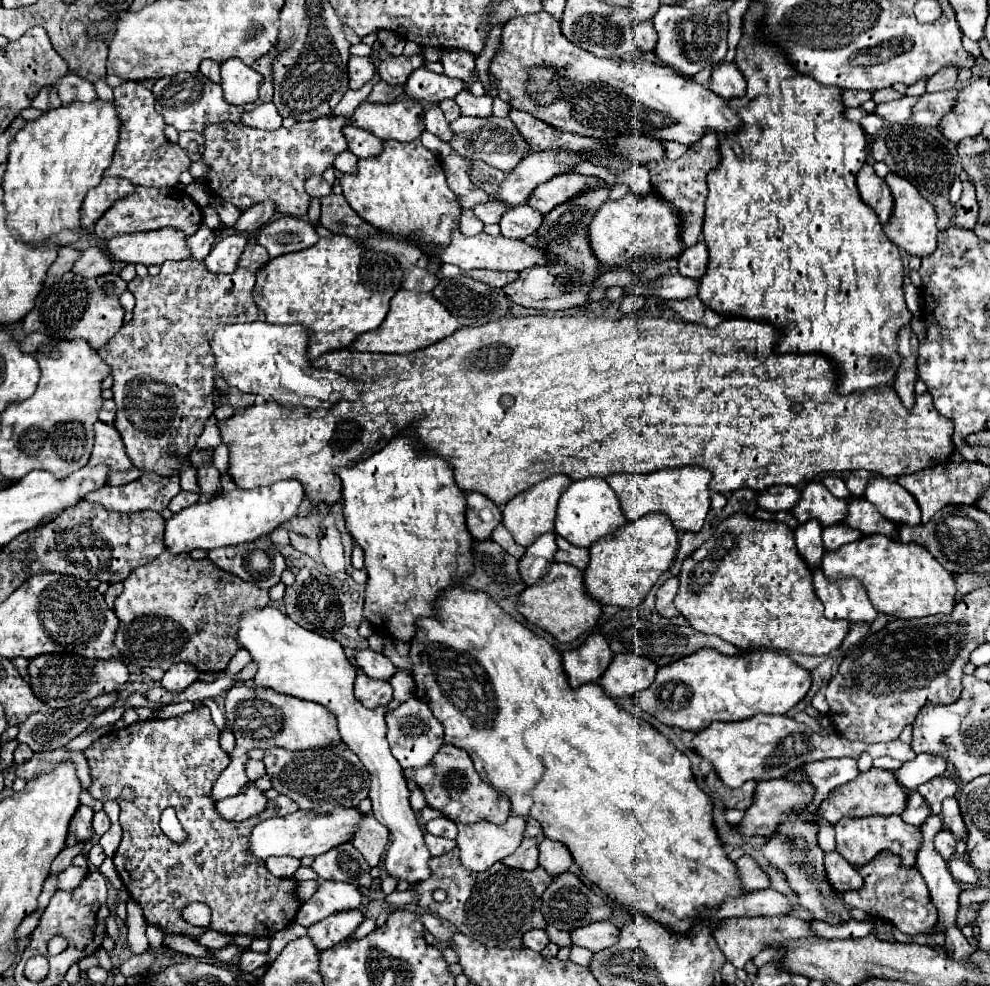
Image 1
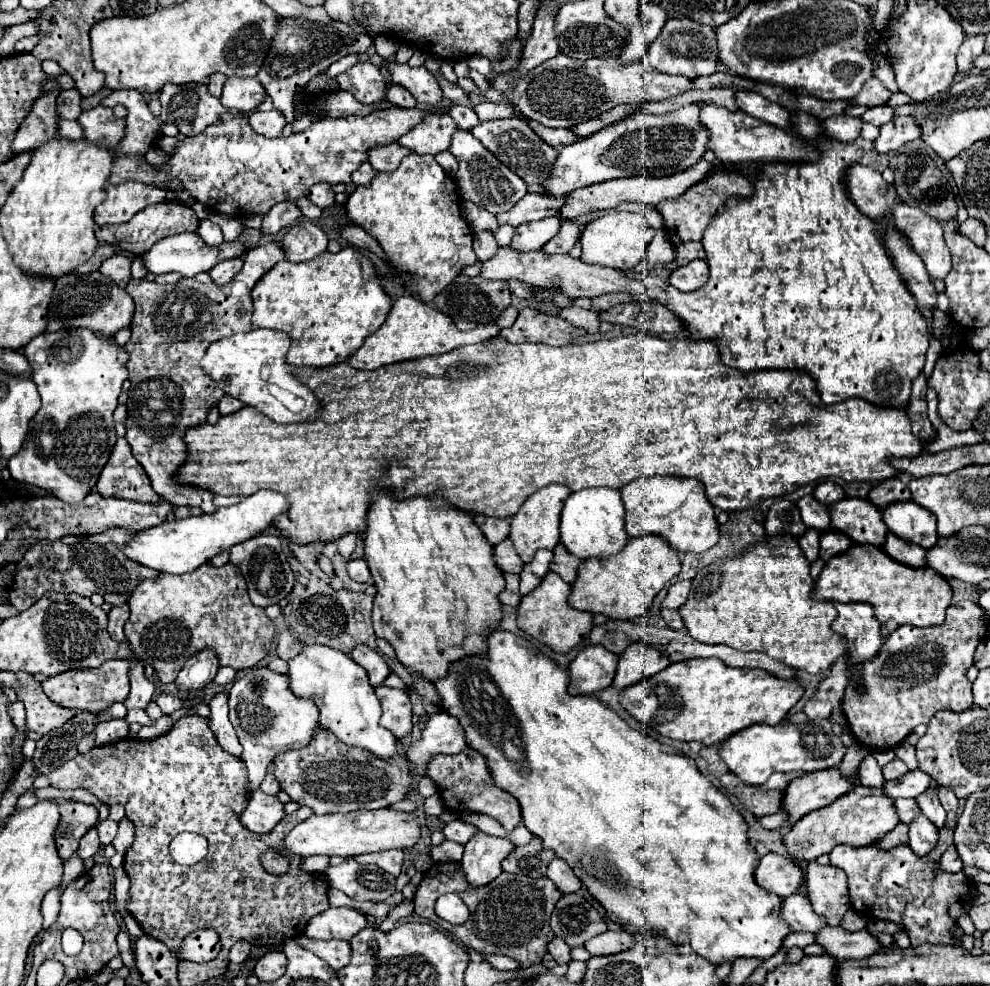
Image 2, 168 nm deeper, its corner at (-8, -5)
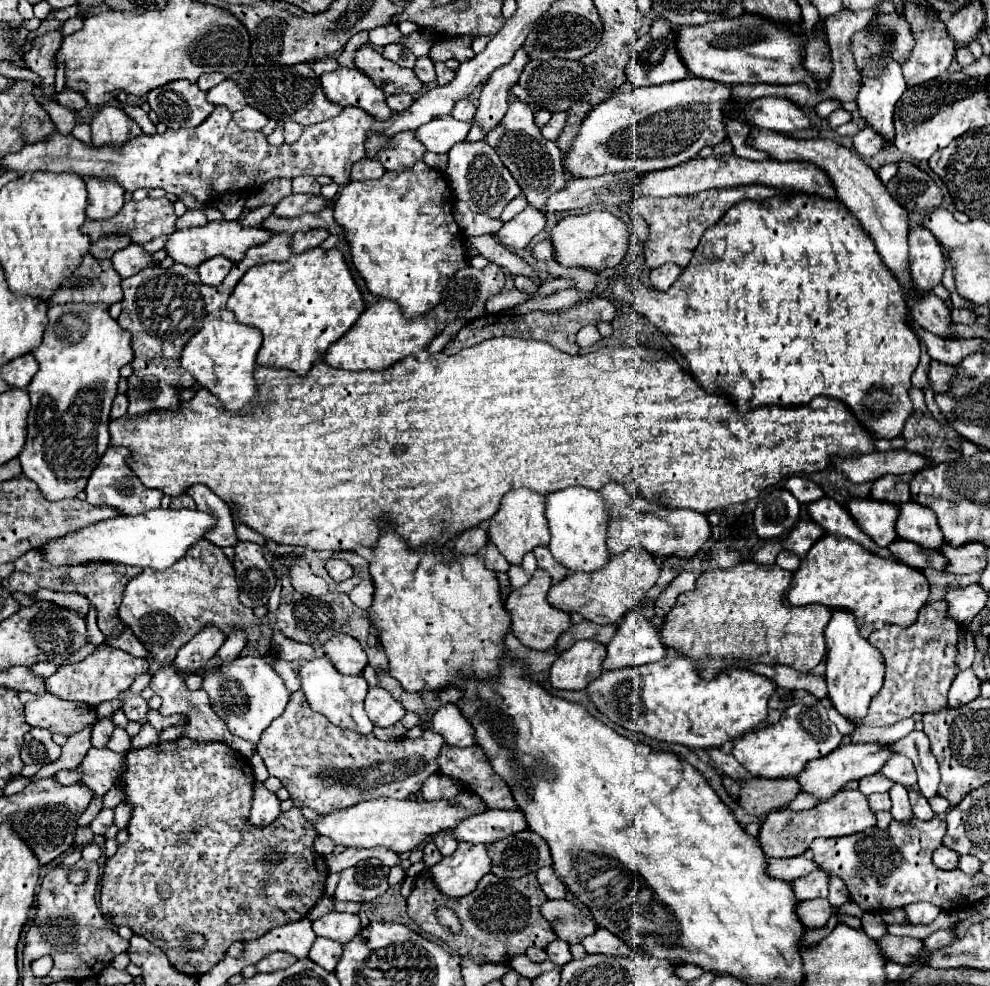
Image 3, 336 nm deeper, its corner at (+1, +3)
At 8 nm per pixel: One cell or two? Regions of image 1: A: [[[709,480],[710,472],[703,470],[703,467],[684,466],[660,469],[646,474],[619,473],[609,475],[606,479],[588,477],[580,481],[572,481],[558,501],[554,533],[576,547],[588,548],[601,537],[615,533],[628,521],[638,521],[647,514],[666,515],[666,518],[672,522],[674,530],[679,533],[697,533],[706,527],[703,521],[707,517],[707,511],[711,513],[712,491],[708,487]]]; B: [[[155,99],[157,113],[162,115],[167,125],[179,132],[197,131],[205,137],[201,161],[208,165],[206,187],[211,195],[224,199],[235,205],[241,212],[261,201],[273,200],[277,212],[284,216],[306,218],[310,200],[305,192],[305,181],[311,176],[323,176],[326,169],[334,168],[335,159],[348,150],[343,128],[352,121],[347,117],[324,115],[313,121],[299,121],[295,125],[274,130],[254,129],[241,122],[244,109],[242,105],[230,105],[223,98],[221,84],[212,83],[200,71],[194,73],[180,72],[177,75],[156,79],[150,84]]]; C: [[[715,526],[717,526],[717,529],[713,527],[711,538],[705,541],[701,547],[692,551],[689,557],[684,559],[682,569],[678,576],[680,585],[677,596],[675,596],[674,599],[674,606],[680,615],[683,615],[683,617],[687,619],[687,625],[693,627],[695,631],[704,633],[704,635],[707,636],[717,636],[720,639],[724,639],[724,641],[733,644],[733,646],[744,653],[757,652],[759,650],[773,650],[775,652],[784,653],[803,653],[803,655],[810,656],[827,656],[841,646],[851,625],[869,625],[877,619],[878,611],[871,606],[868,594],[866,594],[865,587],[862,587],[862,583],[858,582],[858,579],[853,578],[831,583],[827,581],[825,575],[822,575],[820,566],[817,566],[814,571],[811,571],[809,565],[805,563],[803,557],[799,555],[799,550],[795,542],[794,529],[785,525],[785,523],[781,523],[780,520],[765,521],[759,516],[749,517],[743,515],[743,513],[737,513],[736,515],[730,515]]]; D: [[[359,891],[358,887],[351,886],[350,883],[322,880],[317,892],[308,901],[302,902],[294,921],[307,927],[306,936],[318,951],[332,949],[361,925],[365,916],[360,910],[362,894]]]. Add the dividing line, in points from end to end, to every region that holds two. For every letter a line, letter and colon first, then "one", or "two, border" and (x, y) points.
A: two, border (605, 479), (616, 495), (620, 509), (628, 520)
B: two, border (240, 122), (224, 120), (211, 123), (202, 132)
C: two, border (812, 571), (813, 590), (823, 605), (824, 615), (829, 619), (843, 619), (850, 625)
D: two, border (359, 909), (333, 913), (307, 928)

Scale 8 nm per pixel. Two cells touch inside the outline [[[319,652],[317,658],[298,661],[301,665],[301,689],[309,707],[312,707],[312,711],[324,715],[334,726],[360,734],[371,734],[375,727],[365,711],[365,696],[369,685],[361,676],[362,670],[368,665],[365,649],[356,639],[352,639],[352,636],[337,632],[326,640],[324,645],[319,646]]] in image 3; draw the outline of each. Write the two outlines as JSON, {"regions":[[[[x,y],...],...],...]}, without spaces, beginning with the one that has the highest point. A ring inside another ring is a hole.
{"regions":[[[[341,632],[335,633],[330,639],[319,646],[319,652],[328,657],[332,666],[345,675],[361,675],[368,665],[368,658],[363,646],[352,639],[352,636]]],[[[320,653],[317,658],[298,662],[301,665],[299,668],[301,689],[304,691],[309,707],[312,707],[312,711],[324,715],[327,720],[339,728],[347,728],[360,734],[372,733],[375,727],[365,711],[365,696],[367,696],[369,685],[363,676],[345,675],[338,672],[328,657],[324,657]]]]}

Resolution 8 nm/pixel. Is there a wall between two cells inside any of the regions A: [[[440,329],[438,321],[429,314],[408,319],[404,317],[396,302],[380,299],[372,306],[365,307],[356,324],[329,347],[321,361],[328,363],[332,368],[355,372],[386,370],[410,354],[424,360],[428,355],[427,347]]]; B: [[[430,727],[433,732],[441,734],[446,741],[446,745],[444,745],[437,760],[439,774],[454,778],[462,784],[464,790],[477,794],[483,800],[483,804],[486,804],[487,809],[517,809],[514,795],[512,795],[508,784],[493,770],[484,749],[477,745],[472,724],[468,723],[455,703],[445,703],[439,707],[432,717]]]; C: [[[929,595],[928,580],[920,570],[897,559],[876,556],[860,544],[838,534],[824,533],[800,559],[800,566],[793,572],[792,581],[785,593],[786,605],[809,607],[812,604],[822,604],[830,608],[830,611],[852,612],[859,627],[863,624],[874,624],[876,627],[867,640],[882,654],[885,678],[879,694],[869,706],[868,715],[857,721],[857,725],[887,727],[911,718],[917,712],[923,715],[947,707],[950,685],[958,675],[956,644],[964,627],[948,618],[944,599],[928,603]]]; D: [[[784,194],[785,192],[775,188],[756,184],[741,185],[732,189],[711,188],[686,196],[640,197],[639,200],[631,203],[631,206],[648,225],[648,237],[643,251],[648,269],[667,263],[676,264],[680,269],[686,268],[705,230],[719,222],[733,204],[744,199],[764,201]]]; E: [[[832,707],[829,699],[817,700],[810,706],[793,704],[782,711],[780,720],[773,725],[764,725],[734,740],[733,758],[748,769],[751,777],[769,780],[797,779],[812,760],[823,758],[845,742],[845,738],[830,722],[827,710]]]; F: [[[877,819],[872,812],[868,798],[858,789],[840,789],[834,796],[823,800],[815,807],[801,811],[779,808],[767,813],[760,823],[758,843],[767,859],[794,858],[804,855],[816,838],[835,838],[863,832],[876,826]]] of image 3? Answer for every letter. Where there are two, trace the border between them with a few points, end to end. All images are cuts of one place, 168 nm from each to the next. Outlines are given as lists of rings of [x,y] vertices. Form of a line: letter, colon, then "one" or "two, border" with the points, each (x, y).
A: one
B: two, border (446, 745), (460, 747), (476, 745)
C: two, border (927, 602), (917, 613), (913, 623), (906, 626), (887, 623), (876, 628)
D: one
E: one
F: one

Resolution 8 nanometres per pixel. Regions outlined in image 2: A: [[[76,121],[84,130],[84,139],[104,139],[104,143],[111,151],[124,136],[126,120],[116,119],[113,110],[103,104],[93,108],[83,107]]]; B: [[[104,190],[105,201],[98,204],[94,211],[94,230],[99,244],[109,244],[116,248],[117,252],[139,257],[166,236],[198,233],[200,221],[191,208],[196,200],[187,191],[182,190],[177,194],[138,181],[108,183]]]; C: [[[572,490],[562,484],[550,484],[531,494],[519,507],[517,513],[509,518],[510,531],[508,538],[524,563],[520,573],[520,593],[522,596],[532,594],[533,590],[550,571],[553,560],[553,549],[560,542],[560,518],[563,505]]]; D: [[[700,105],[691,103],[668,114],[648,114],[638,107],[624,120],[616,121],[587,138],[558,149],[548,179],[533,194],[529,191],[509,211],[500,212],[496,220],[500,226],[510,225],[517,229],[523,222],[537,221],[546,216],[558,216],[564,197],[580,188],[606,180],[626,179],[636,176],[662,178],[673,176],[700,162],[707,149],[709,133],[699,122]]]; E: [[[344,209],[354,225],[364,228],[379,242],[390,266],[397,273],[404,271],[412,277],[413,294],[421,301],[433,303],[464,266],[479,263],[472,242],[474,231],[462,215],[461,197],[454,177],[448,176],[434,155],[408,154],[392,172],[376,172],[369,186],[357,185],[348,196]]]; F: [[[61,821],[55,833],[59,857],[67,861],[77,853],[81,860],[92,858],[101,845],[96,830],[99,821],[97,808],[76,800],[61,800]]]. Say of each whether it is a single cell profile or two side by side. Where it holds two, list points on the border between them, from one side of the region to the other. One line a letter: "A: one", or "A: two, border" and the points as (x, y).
A: one
B: two, border (190, 206), (178, 200), (152, 203), (137, 211), (127, 221), (95, 226)
C: two, border (552, 549), (540, 548), (531, 559), (524, 563)
D: two, border (538, 191), (548, 195), (563, 197)
E: one
F: two, border (95, 827), (91, 827), (78, 840), (76, 852)

